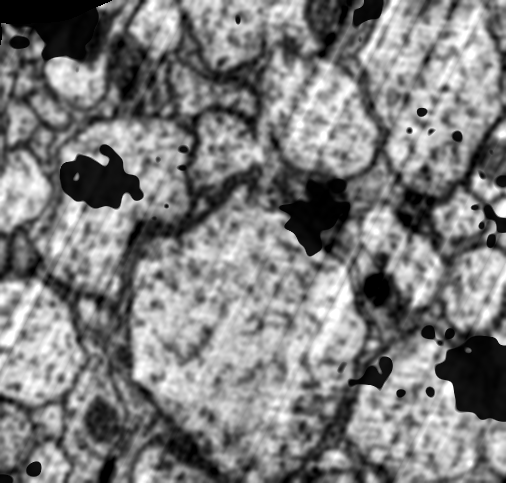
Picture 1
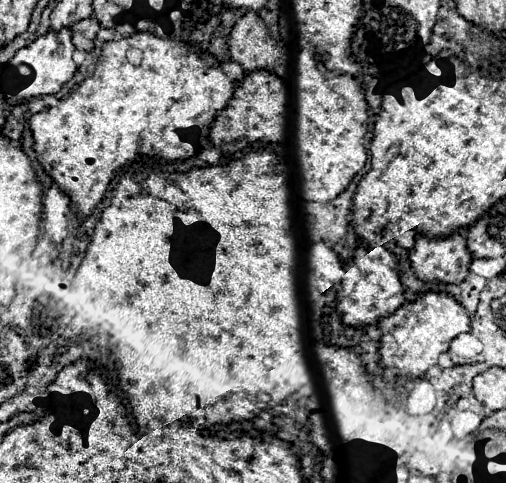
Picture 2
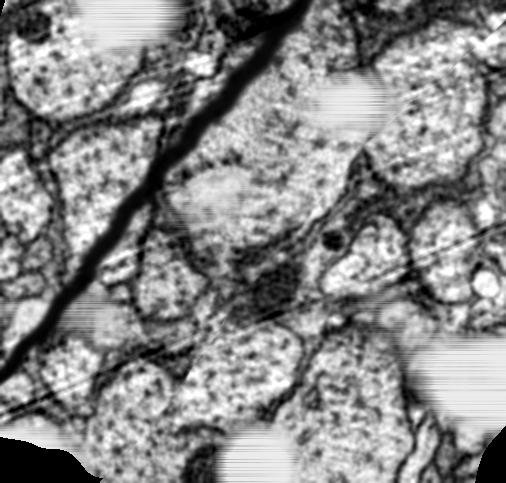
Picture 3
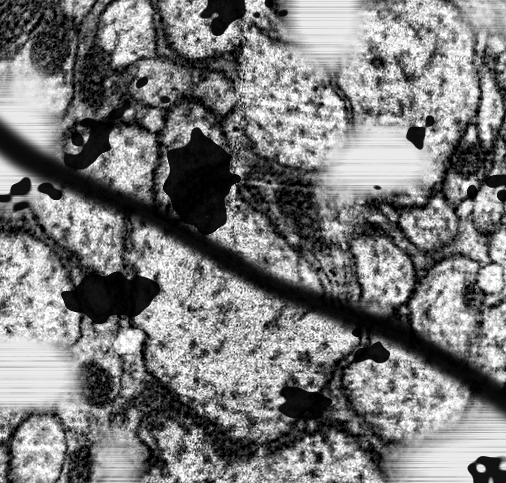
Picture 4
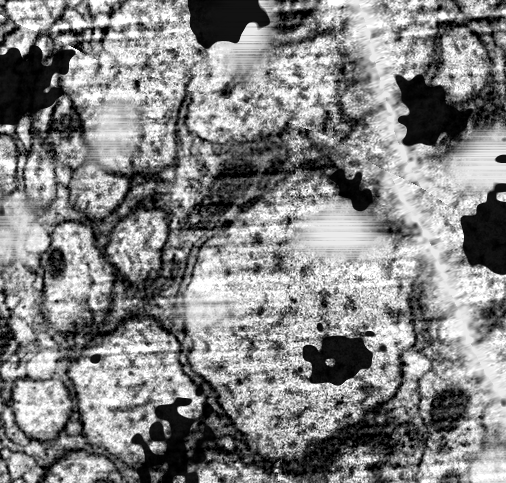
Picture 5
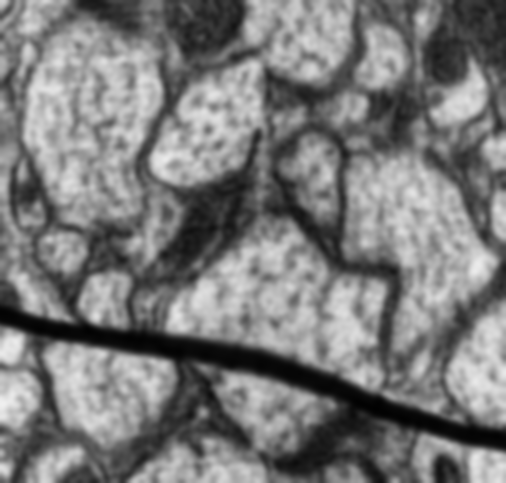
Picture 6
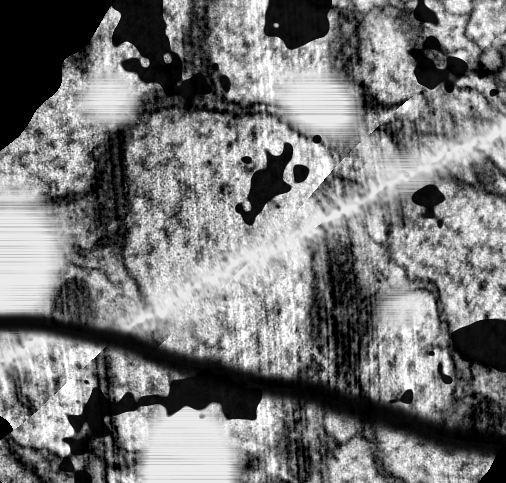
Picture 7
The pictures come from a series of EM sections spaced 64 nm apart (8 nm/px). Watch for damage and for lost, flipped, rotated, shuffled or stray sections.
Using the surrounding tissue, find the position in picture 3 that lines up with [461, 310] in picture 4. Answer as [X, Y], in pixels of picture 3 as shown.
[465, 241]

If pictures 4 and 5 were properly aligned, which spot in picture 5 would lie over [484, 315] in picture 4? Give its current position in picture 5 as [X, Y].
[40, 273]

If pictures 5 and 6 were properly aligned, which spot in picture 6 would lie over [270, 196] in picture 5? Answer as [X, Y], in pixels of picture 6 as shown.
[235, 239]

